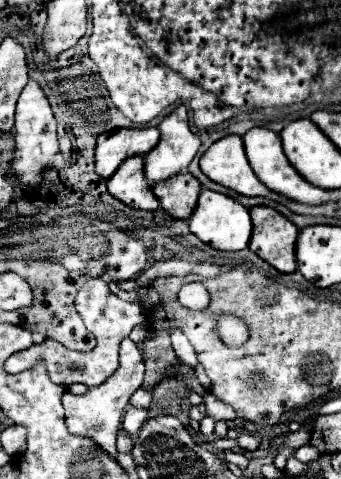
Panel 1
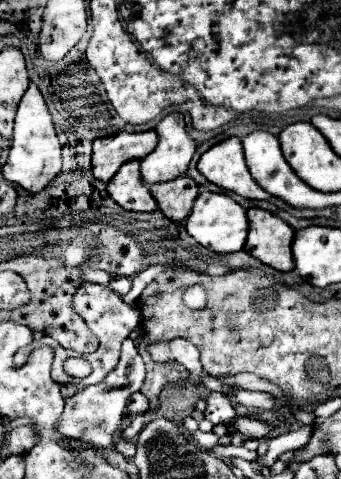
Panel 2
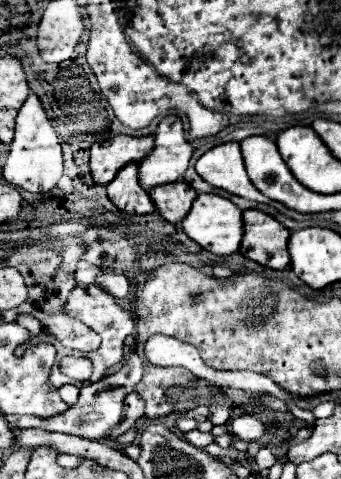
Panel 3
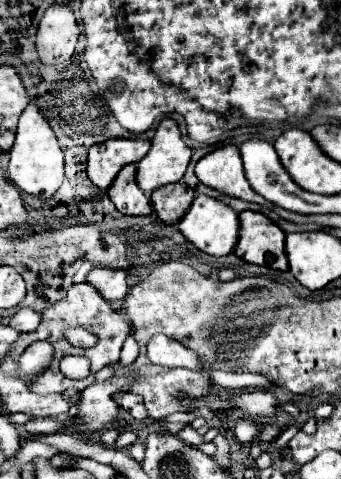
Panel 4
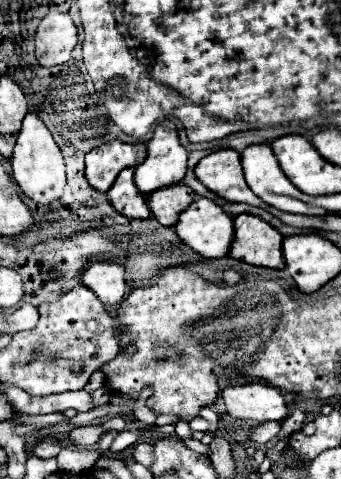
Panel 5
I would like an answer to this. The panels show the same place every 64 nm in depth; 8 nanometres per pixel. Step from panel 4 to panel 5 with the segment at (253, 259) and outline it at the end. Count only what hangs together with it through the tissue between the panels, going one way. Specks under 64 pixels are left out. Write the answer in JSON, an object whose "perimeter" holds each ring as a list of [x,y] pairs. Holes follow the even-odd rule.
{"perimeter":[[[238,214],[234,218],[236,236],[230,248],[230,256],[252,266],[266,268],[286,268],[282,258],[282,240],[284,236],[254,214]]]}

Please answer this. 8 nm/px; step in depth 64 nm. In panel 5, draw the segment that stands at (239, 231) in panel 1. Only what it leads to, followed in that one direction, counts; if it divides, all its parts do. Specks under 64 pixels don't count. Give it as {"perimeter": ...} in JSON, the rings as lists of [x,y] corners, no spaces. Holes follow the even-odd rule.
{"perimeter":[[[200,196],[180,214],[174,230],[182,242],[204,258],[222,258],[230,252],[234,240],[234,216]]]}

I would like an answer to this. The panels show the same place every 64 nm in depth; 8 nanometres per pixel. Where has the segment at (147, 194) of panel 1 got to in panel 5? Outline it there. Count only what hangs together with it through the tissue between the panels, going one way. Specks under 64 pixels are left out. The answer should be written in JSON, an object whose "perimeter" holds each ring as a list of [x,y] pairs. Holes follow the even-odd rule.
{"perimeter":[[[124,168],[124,172],[120,172],[120,176],[116,178],[116,184],[112,184],[112,188],[108,192],[110,194],[106,194],[106,196],[108,196],[110,204],[126,218],[148,218],[150,216],[148,200],[142,192],[138,192],[138,188],[134,184],[132,168]]]}

